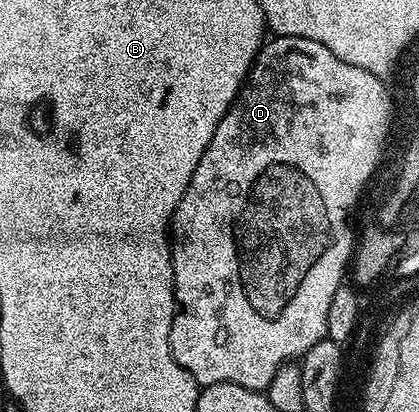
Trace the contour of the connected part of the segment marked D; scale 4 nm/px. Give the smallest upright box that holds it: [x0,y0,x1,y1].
[169,36,393,392]

